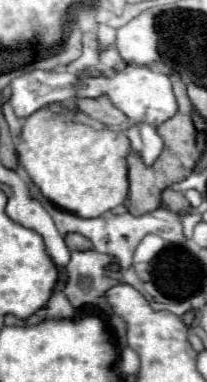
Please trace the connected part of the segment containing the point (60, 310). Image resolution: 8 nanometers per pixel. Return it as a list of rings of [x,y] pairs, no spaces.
[[[58,291],[48,301],[48,307],[44,307],[38,315],[34,315],[34,317],[28,319],[28,325],[34,325],[34,323],[38,323],[40,319],[46,319],[46,317],[50,317],[50,319],[74,319],[74,315],[76,315],[74,307],[66,299],[64,291]]]

